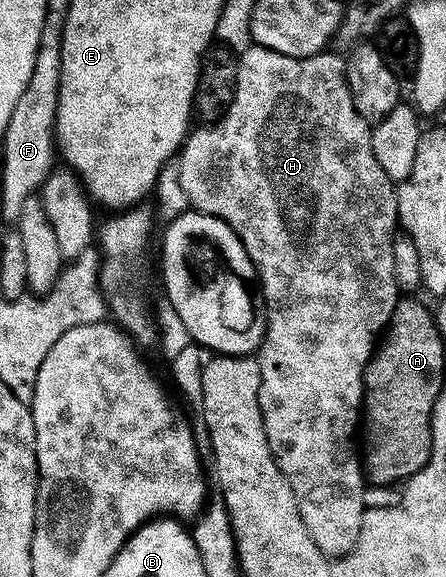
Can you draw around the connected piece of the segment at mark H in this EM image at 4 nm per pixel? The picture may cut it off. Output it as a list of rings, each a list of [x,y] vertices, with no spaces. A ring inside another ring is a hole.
[[[250,46],[240,53],[237,65],[237,89],[231,106],[220,120],[208,126],[197,126],[185,137],[179,153],[179,172],[183,190],[190,205],[196,211],[218,216],[234,234],[241,239],[251,262],[257,271],[261,298],[265,301],[265,336],[261,339],[259,359],[261,362],[261,385],[259,386],[259,410],[271,446],[283,475],[286,476],[299,506],[300,517],[316,548],[327,556],[340,558],[350,552],[359,538],[364,512],[363,494],[367,487],[360,457],[353,453],[353,436],[359,426],[358,416],[363,408],[363,381],[369,357],[375,351],[379,337],[384,333],[393,311],[397,309],[399,289],[395,282],[395,258],[393,237],[398,235],[397,189],[394,181],[383,174],[383,166],[375,162],[371,150],[370,121],[364,120],[353,101],[349,80],[345,77],[346,61],[336,56],[333,50],[317,53],[307,58],[291,58],[270,48]]]

